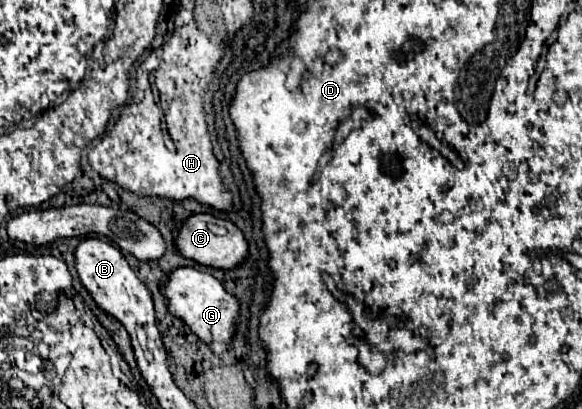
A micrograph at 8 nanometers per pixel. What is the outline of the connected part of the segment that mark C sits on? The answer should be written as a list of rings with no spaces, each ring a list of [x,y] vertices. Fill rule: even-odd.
[[[194,214],[186,222],[182,222],[178,236],[174,238],[174,244],[176,244],[176,250],[184,258],[194,260],[202,266],[212,266],[212,268],[222,268],[222,270],[234,268],[248,254],[248,246],[246,246],[242,230],[234,222],[216,218],[212,214]]]

